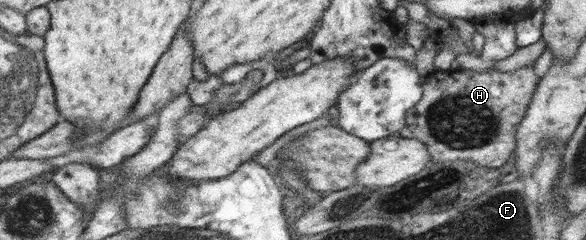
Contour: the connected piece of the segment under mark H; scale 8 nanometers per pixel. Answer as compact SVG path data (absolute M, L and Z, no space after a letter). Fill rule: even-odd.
M532 65L511 73L496 70L483 73L471 69L434 71L429 77L422 79L422 96L405 112L404 124L398 129L397 135L400 138L417 139L425 144L430 153L429 163L471 160L483 167L503 166L516 147L514 136L517 134L517 125L529 109L530 99L537 92L537 86L537 75Z

